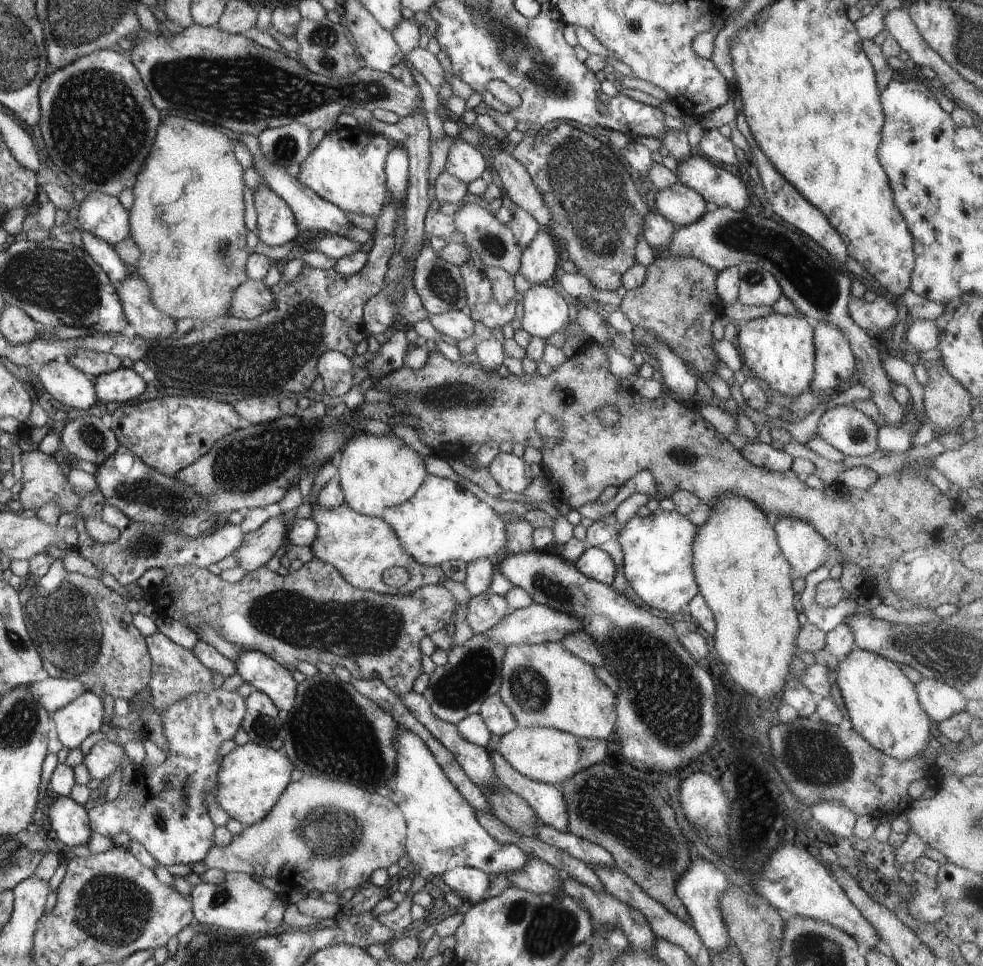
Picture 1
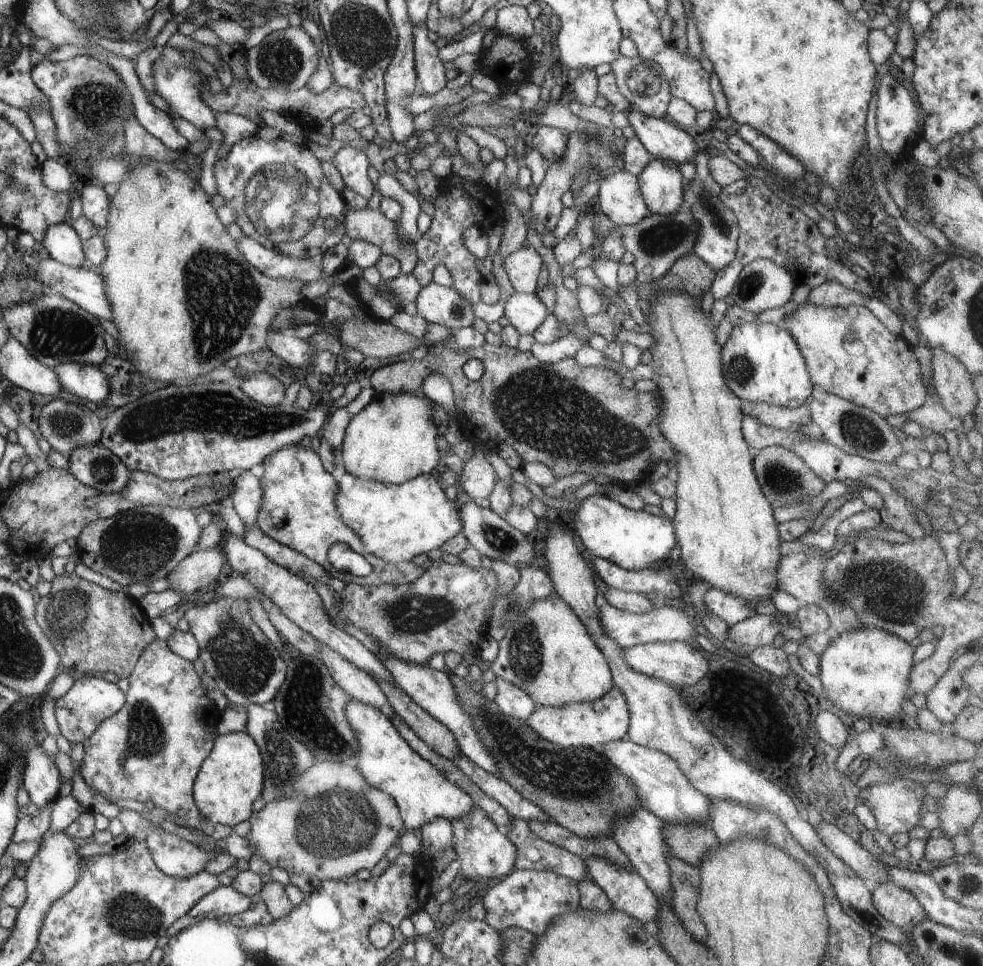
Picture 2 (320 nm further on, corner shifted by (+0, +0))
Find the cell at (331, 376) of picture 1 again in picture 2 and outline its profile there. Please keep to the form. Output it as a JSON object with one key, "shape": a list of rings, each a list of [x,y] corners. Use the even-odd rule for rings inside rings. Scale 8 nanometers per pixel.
{"shape":[[[282,329],[268,333],[268,350],[289,365],[307,367],[317,351],[304,342],[304,336],[297,336],[293,329]]]}

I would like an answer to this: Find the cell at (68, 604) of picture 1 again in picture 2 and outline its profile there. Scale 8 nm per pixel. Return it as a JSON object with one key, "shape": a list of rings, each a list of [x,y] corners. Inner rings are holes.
{"shape":[[[75,572],[54,577],[51,585],[50,593],[42,597],[37,606],[37,619],[44,634],[56,647],[61,658],[62,669],[70,668],[83,675],[103,675],[110,670],[119,678],[129,678],[143,650],[157,637],[150,626],[150,620],[136,604],[138,600],[132,600],[124,590],[108,592],[107,589],[100,588],[98,585],[94,586],[92,582],[78,577]]]}

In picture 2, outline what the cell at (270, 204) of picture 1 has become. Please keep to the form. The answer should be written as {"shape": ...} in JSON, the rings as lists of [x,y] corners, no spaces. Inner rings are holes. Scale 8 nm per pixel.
{"shape":[[[252,135],[233,144],[225,158],[218,157],[213,171],[217,193],[224,198],[224,205],[236,210],[235,223],[246,237],[262,240],[284,256],[293,259],[311,258],[322,263],[324,253],[344,241],[345,226],[340,220],[345,217],[347,209],[343,197],[330,184],[322,168],[323,164],[314,157],[306,143],[295,144],[280,136],[266,141]]]}

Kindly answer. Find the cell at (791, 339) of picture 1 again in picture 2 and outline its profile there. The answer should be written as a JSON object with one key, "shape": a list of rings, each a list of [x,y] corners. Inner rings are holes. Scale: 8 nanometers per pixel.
{"shape":[[[754,320],[733,326],[729,339],[722,347],[721,361],[724,380],[730,390],[744,403],[768,403],[777,407],[795,409],[803,405],[814,391],[805,358],[796,341],[789,331],[778,324]]]}

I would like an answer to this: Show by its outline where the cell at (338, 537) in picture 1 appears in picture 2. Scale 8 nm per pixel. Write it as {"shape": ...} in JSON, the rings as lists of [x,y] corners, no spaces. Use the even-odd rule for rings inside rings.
{"shape":[[[292,443],[268,455],[261,464],[264,465],[264,473],[259,478],[262,496],[261,507],[257,512],[257,525],[264,534],[320,563],[330,577],[341,580],[345,585],[407,585],[424,574],[423,566],[419,567],[412,561],[397,564],[384,559],[378,560],[378,557],[374,556],[368,557],[373,571],[365,577],[355,577],[334,569],[327,559],[329,546],[334,543],[346,544],[358,554],[364,554],[364,550],[360,538],[340,518],[335,503],[338,482],[323,467],[318,453],[312,447]]]}

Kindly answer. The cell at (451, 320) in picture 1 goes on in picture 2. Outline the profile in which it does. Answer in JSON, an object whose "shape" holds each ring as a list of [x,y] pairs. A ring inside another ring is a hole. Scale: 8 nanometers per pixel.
{"shape":[[[430,281],[415,298],[417,314],[427,322],[439,323],[450,330],[472,326],[475,314],[471,302],[454,287]]]}

